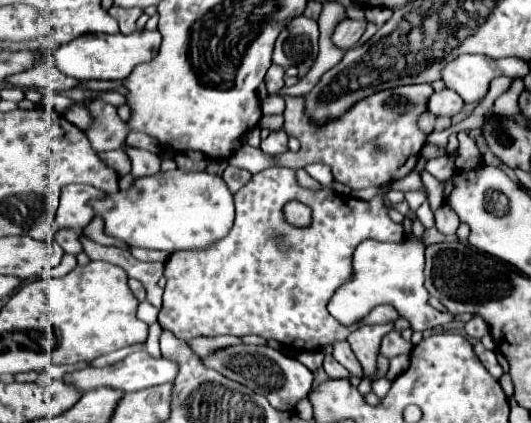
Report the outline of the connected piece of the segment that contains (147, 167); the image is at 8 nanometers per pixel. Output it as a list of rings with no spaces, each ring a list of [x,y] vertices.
[[[124,147],[124,151],[132,159],[132,177],[134,179],[150,177],[160,171],[160,159],[156,153],[142,151],[142,149],[128,149],[128,147]]]

